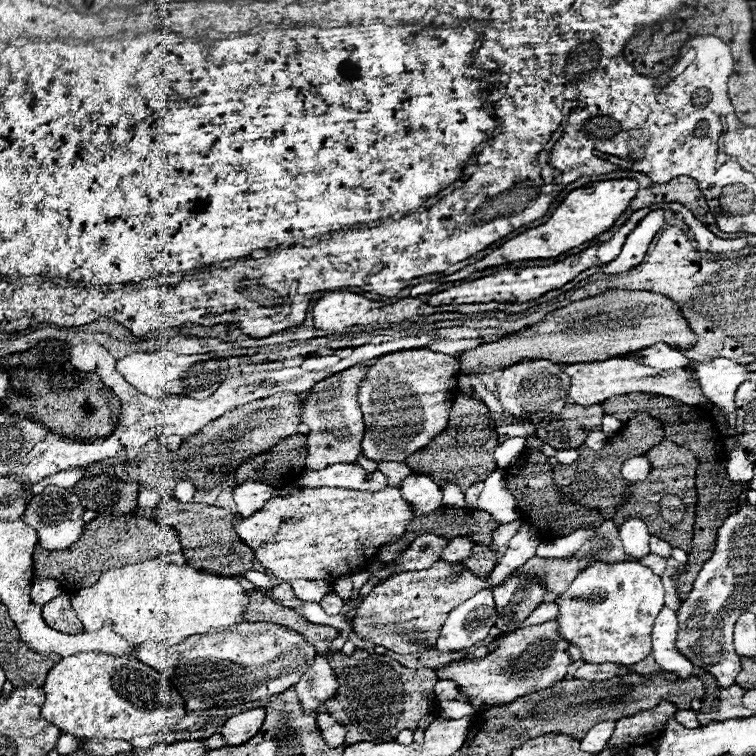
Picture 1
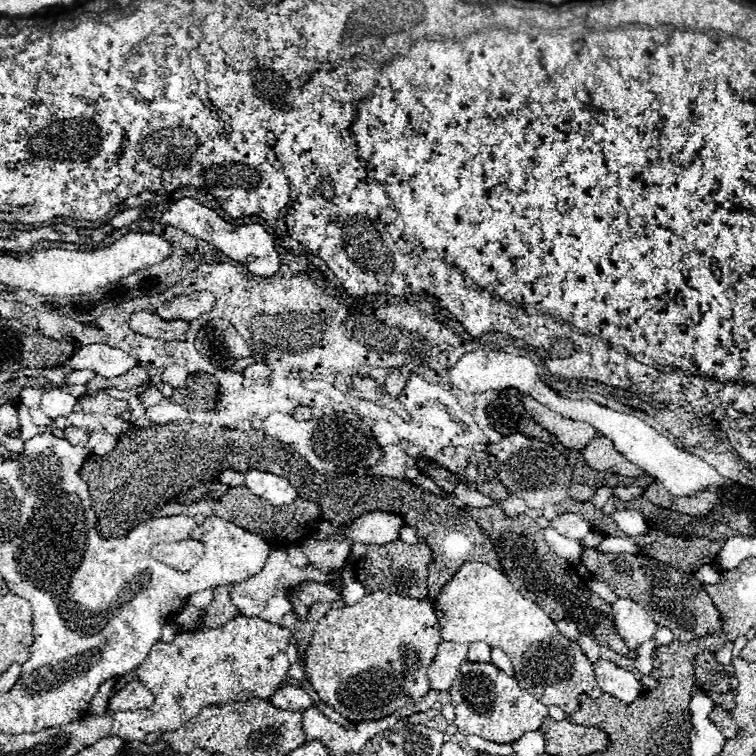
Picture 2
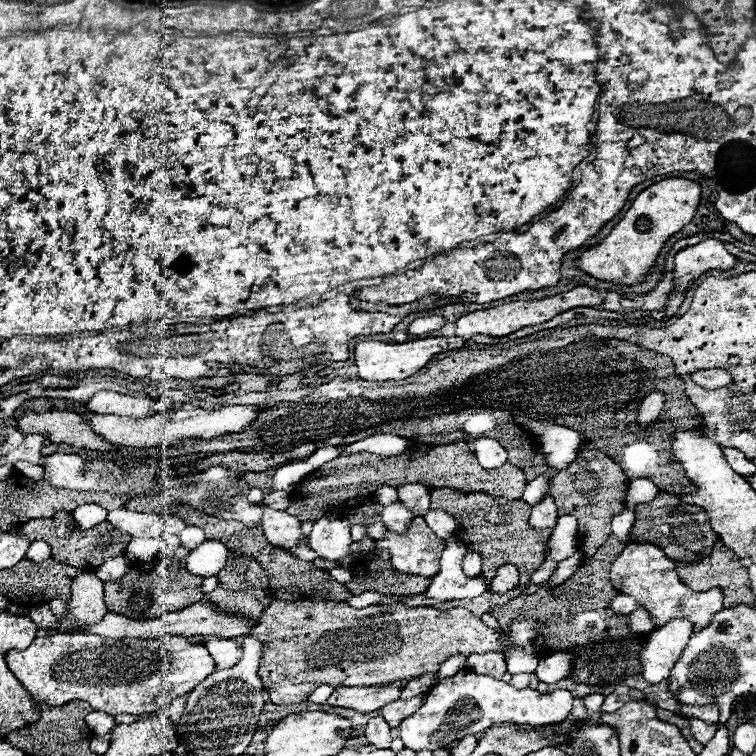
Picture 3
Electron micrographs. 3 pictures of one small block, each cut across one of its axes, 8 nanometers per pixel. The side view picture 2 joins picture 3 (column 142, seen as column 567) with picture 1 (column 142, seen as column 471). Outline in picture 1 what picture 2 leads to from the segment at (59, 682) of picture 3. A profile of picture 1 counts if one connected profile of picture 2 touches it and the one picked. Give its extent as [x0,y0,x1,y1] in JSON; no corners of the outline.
[72,558,248,644]

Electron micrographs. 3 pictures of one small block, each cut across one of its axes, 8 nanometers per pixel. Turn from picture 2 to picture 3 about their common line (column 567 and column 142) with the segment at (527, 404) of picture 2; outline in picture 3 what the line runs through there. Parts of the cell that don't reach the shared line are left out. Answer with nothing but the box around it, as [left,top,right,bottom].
[84,402,256,448]

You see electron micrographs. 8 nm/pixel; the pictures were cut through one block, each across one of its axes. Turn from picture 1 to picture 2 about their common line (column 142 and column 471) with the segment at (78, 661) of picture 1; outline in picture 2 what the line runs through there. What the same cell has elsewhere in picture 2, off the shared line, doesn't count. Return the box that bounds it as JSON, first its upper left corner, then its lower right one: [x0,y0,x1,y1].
[450,662,548,744]

